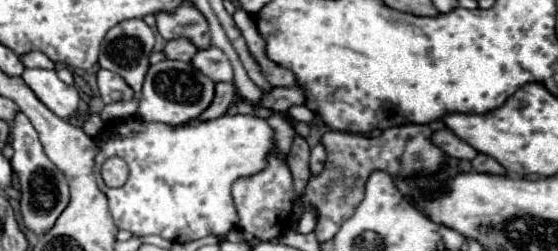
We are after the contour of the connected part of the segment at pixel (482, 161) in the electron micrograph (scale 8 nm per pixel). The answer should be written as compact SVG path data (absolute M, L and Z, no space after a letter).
M481 153L471 161L471 165L473 165L473 169L479 171L479 173L497 173L497 175L503 175L503 173L505 173L505 169L503 169L493 157L481 155Z

